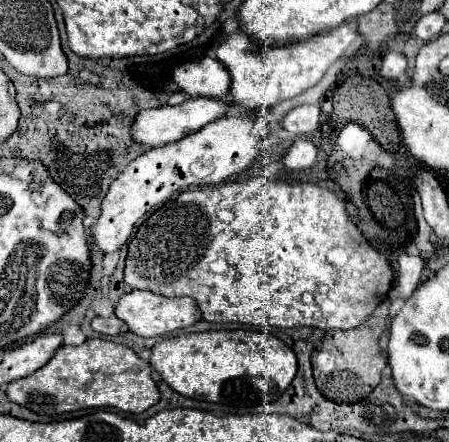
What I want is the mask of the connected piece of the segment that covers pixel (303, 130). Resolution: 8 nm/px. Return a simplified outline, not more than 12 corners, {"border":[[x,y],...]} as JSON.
{"border":[[303,104],[283,118],[293,134],[313,132],[319,124],[319,106]]}

